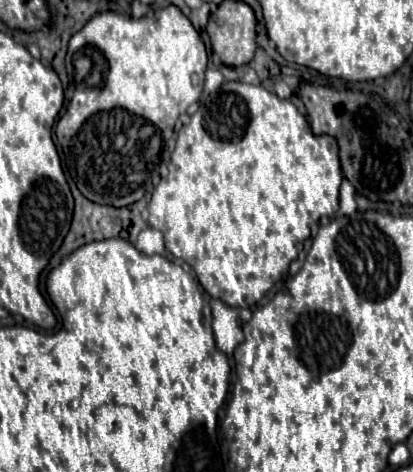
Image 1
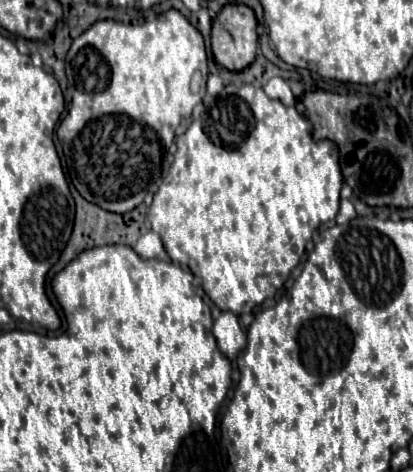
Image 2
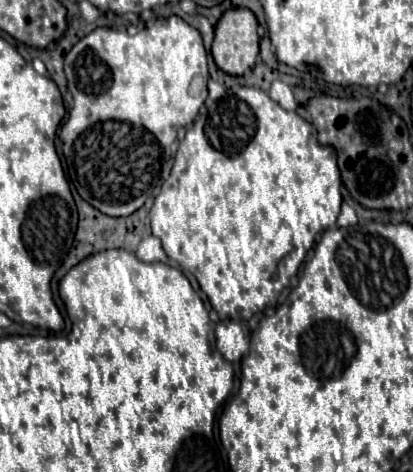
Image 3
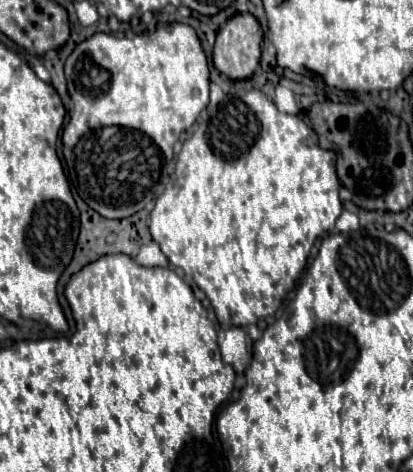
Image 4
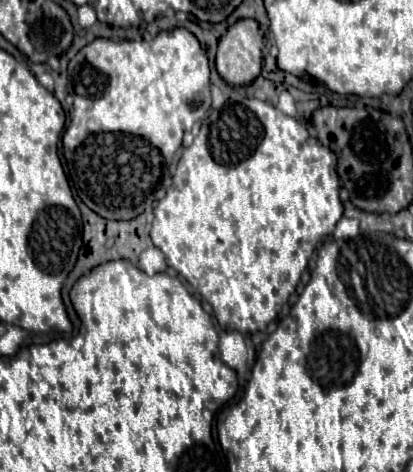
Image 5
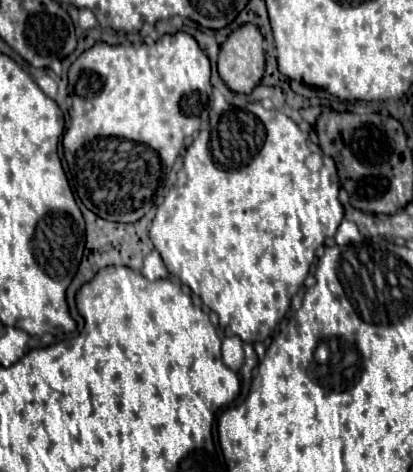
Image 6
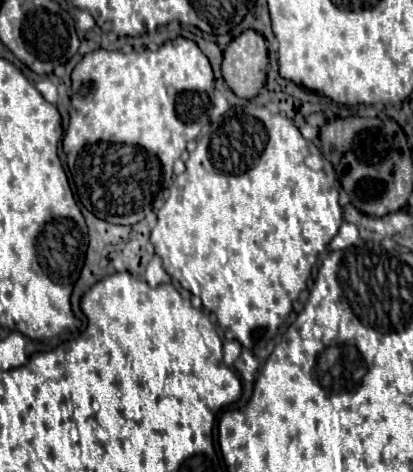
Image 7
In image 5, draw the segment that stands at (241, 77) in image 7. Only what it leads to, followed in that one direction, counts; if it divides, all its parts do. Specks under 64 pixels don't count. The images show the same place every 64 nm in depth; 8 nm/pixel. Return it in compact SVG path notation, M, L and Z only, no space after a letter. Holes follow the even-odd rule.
M238 20L218 42L216 70L230 86L252 84L262 70L264 38L256 20Z

